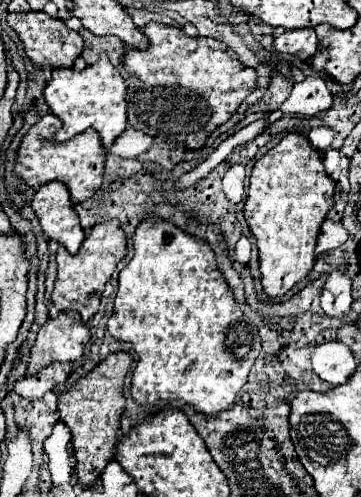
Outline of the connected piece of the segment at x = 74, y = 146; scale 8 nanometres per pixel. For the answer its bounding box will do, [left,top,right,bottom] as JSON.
[16,113,106,203]

